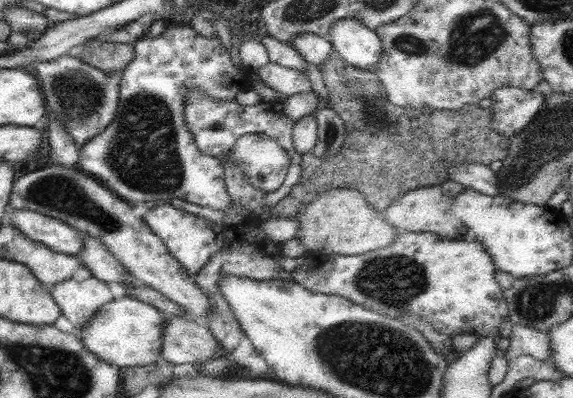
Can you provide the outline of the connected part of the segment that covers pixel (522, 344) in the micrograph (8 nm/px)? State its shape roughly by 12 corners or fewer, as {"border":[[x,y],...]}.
{"border":[[513,324],[507,364],[519,356],[551,360],[547,332]]}

